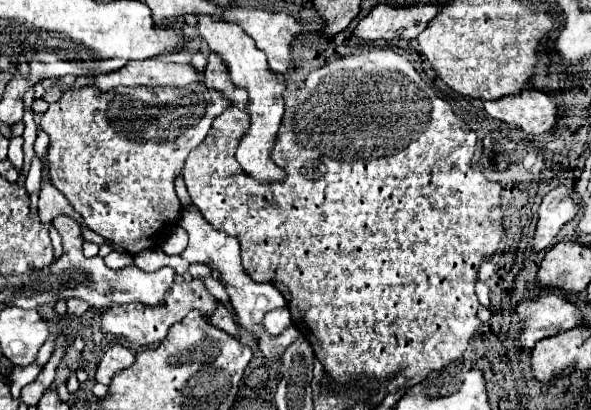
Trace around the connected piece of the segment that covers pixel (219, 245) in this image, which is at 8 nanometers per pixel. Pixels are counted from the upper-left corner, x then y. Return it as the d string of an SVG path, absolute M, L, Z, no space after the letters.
M192 205L190 209L182 209L180 225L182 225L182 227L188 231L188 235L190 235L190 243L188 243L186 251L181 253L182 257L186 257L189 263L204 263L204 265L208 265L212 271L218 273L218 279L220 279L220 283L224 285L224 289L226 289L226 293L228 293L228 297L230 297L230 303L232 303L232 307L234 307L234 311L236 311L236 323L238 323L240 327L244 327L246 331L250 331L250 333L258 339L258 349L262 351L264 357L268 357L268 359L272 359L272 361L280 361L282 355L284 355L284 351L286 351L286 347L302 336L301 331L295 325L291 325L280 335L274 337L266 331L266 327L264 327L264 323L262 323L262 319L264 319L264 315L266 315L268 311L286 305L282 293L280 293L274 285L270 285L270 283L258 285L256 281L252 281L250 275L246 275L246 271L244 271L244 267L242 267L238 241L236 241L234 237L222 235L220 231L216 231L214 227L210 227L210 225L206 223L206 219L202 217L202 213L200 213L194 205Z

